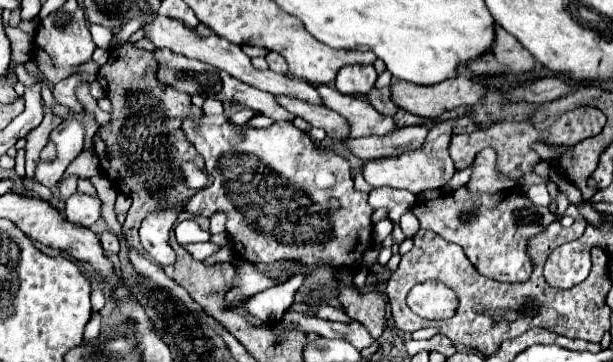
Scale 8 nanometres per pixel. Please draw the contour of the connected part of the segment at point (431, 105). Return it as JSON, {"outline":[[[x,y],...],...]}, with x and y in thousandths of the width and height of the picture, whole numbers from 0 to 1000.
{"outline":[[[759,188],[749,193],[749,210],[746,215],[736,215],[736,221],[726,221],[719,232],[710,232],[710,238],[684,238],[684,232],[670,232],[670,227],[648,227],[638,238],[638,276],[670,309],[670,315],[680,315],[687,326],[713,326],[719,320],[723,309],[729,304],[739,304],[746,293],[765,293],[765,287],[775,287],[785,265],[791,260],[791,243],[778,227],[772,227],[762,204],[759,204]]]}

